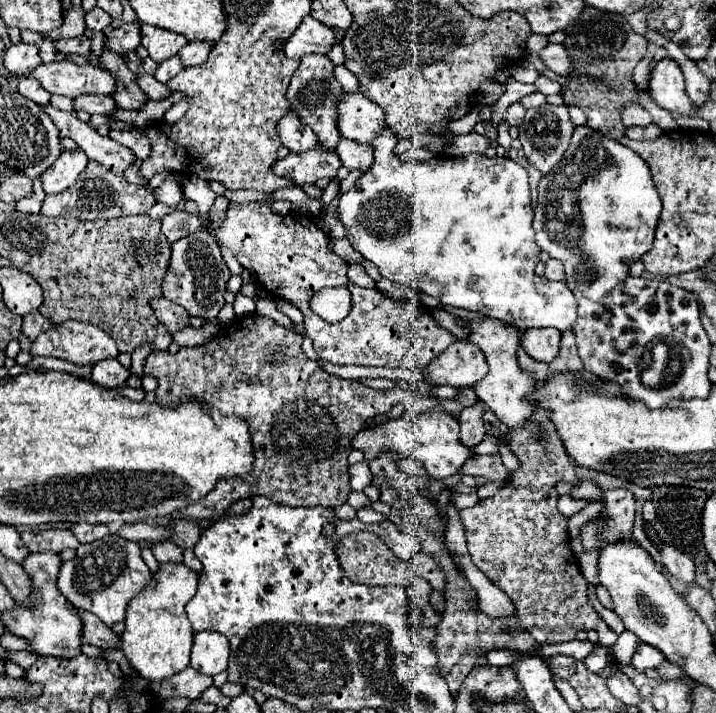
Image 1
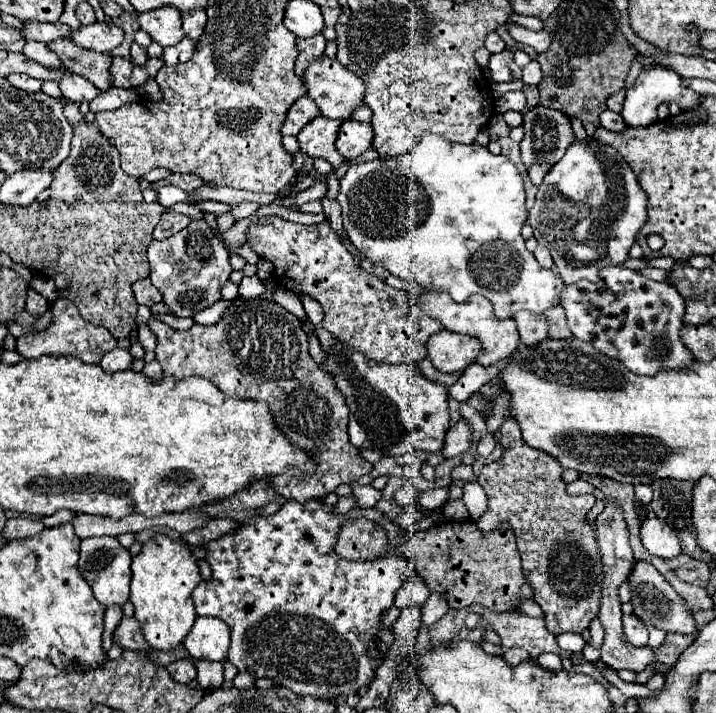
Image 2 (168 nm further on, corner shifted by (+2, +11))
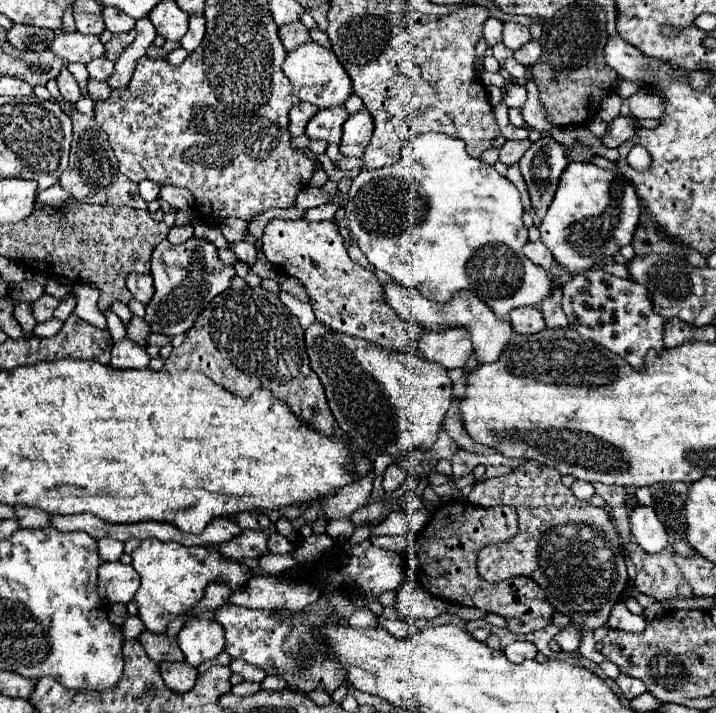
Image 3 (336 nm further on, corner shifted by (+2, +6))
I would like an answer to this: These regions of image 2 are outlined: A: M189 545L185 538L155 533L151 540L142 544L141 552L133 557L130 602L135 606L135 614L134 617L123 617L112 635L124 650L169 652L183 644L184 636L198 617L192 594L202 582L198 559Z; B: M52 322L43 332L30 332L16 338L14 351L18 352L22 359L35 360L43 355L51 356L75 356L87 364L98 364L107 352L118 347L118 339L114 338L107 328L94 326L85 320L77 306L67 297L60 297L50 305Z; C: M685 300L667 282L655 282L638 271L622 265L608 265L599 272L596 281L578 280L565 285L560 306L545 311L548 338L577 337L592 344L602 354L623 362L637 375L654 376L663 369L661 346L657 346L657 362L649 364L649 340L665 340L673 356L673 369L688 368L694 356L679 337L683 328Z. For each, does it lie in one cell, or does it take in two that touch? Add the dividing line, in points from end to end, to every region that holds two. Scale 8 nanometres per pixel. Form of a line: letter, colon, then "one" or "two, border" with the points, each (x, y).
A: two, border (135, 617), (144, 639), (156, 649)
B: one
C: two, border (560, 304), (567, 320), (572, 336)

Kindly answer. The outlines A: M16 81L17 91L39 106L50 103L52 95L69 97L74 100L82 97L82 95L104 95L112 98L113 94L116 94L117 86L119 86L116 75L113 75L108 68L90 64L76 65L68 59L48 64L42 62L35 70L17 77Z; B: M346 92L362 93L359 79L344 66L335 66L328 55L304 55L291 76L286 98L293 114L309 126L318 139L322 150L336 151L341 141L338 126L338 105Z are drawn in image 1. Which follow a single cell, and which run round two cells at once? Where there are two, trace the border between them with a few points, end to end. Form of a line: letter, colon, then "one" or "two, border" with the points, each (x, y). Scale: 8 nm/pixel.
A: two, border (24, 75), (36, 78), (52, 94)
B: two, border (336, 66), (333, 69), (334, 78), (344, 93)

